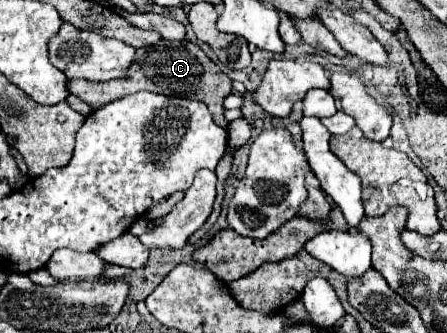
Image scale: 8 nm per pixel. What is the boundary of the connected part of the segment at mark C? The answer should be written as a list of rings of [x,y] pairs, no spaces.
[[[161,39],[157,45],[141,47],[135,51],[135,59],[131,67],[127,69],[125,77],[95,83],[89,79],[71,79],[67,83],[69,93],[81,97],[85,103],[89,103],[93,109],[103,107],[105,103],[111,103],[119,97],[125,97],[129,93],[137,91],[151,91],[151,93],[163,93],[163,95],[179,95],[185,99],[197,99],[203,101],[215,123],[221,127],[227,127],[227,121],[223,117],[223,99],[231,93],[231,79],[219,71],[219,67],[191,41],[165,41]]]

